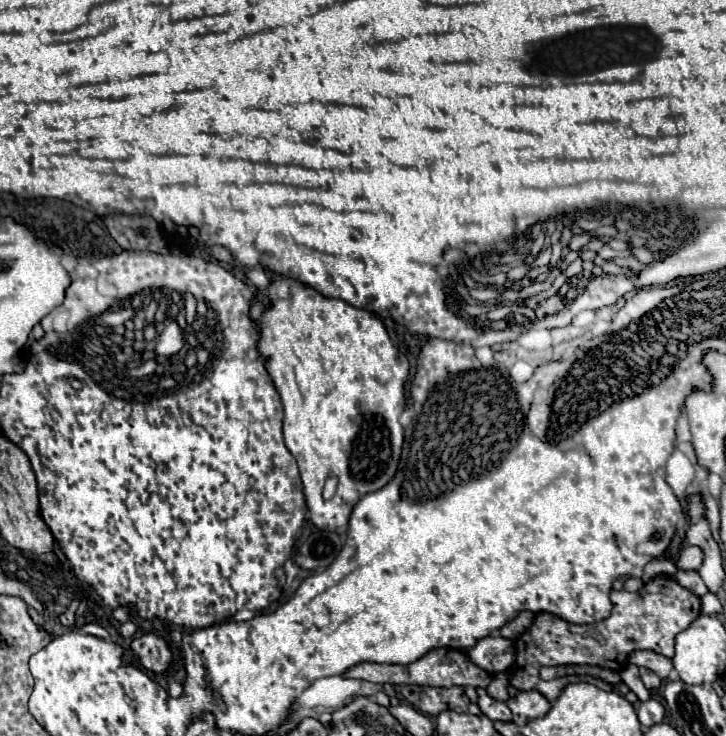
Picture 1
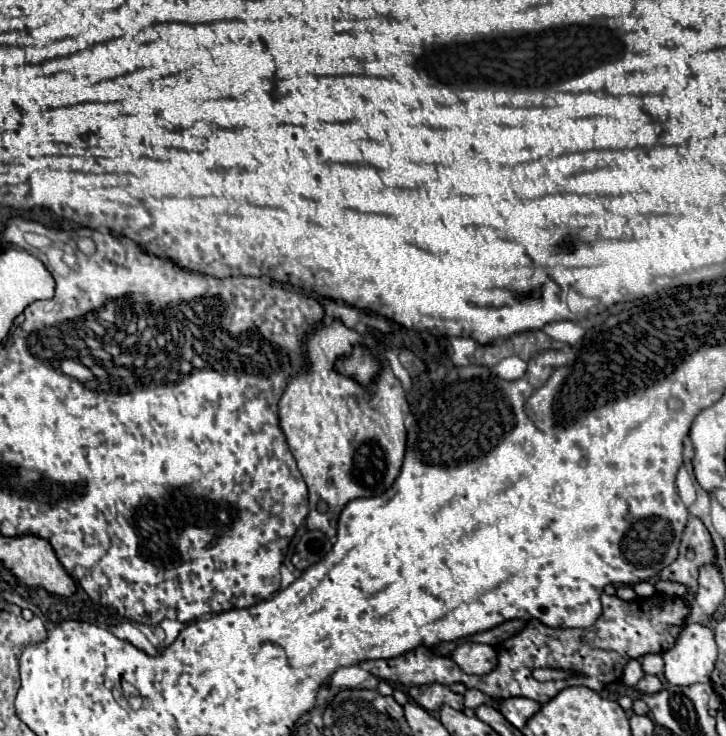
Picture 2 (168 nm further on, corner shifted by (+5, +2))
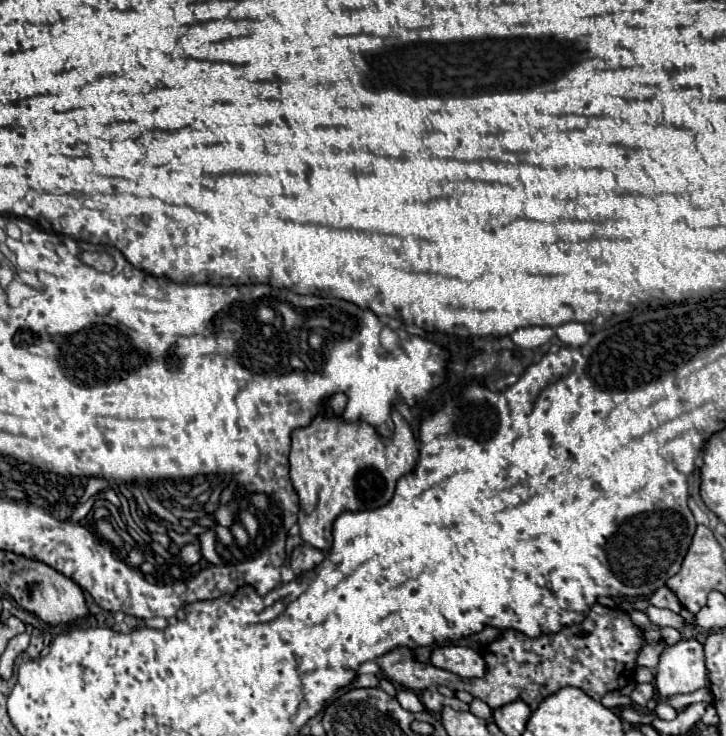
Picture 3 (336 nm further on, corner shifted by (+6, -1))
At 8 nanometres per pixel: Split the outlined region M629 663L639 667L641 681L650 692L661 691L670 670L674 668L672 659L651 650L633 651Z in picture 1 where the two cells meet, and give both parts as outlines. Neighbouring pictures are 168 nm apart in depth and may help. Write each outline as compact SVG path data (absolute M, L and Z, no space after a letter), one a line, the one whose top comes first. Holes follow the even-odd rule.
M651 650L633 651L629 656L629 663L652 670L652 672L657 674L657 676L661 678L661 681L664 682L667 681L666 679L670 670L674 668L672 659L663 656L663 654L657 654L657 652Z
M639 667L639 673L641 681L643 682L647 690L649 690L650 692L654 690L661 691L665 682L661 681L661 678L659 678L657 674L654 674L652 670L648 670L648 668L645 667Z

